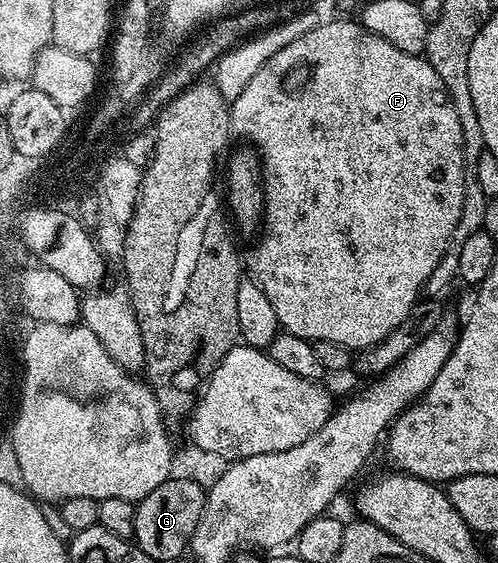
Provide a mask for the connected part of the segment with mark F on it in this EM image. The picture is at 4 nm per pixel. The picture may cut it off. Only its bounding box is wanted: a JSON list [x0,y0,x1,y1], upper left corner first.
[229,18,469,353]

